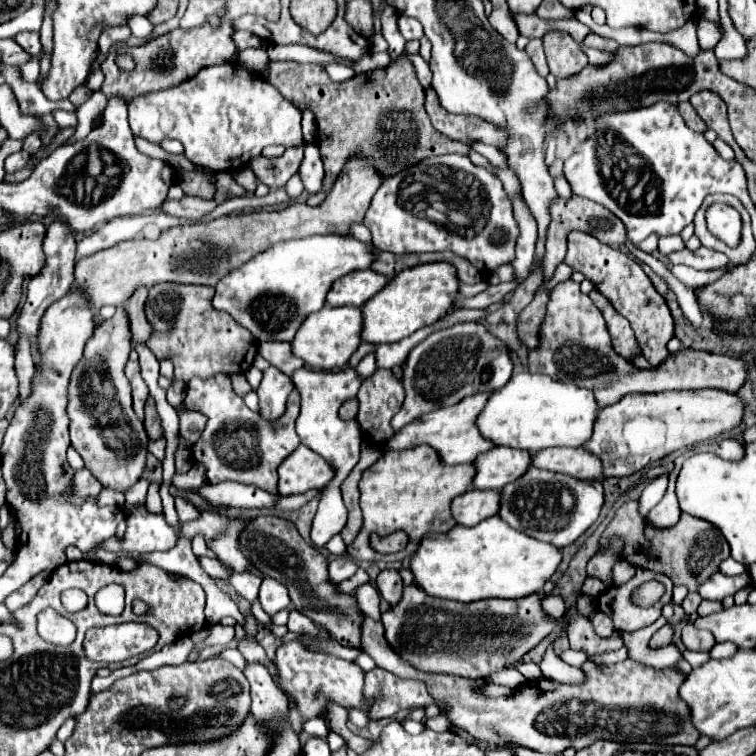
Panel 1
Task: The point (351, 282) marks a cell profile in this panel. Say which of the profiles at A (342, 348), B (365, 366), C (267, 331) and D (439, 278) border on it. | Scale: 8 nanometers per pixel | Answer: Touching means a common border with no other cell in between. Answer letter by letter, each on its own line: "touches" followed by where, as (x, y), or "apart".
A: touches (342, 306)
B: apart
C: touches (341, 277)
D: touches (375, 293)

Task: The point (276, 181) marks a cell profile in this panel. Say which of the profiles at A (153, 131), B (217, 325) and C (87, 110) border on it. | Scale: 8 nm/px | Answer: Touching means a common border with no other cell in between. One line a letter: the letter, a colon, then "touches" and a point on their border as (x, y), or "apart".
A: touches (294, 144)
B: apart
C: apart

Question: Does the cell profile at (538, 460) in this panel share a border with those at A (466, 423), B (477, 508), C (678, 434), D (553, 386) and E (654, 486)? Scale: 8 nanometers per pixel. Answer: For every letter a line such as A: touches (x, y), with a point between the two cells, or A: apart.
A: apart
B: apart
C: touches (597, 458)
D: touches (557, 446)
E: apart

